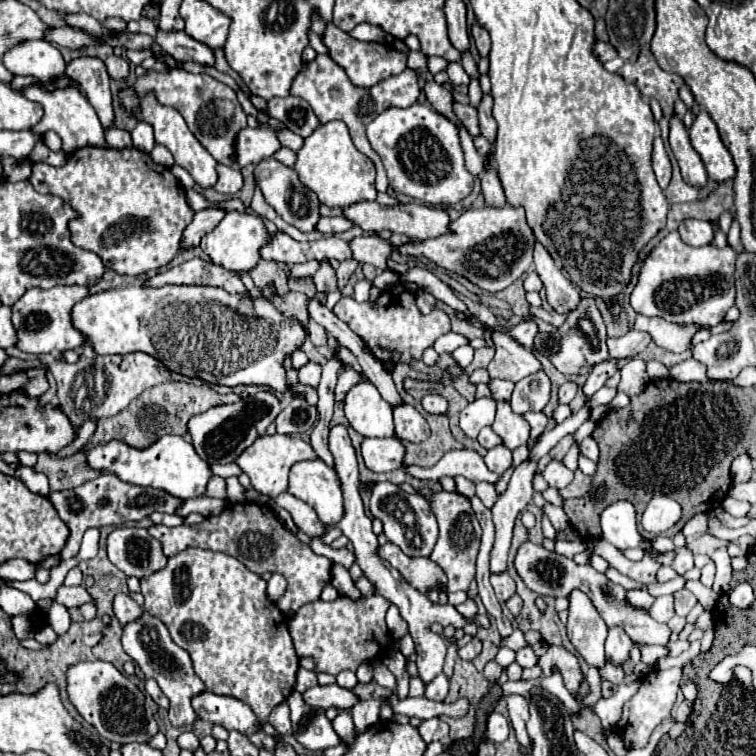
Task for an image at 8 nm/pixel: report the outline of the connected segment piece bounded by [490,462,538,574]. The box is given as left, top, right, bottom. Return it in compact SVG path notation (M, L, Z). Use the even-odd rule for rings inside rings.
M522 462L514 468L514 474L510 478L508 490L498 498L498 502L492 508L492 518L496 524L496 538L490 552L490 572L506 572L508 562L508 550L512 540L512 528L516 516L532 502L534 490L532 490L532 476L536 472L534 462Z

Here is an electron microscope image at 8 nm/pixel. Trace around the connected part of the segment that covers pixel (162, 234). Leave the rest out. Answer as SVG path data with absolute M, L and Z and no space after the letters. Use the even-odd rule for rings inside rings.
M86 146L72 154L66 166L56 168L48 164L32 164L32 176L28 180L38 192L60 196L80 214L78 220L70 222L74 244L84 250L96 252L104 260L106 268L116 270L118 274L138 276L172 262L172 258L180 252L182 228L186 228L186 224L194 216L192 208L186 202L186 194L178 186L172 172L168 168L162 168L160 164L154 164L154 160L150 160L150 154L136 148L114 150Z

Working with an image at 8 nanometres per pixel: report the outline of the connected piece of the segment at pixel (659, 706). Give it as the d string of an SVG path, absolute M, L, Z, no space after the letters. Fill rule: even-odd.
M680 668L654 670L644 678L644 682L640 684L638 694L630 702L626 702L622 718L620 718L618 726L616 726L616 730L622 736L626 748L644 746L648 742L650 734L654 732L654 728L670 714L670 710L672 710L672 706L676 702L676 692L678 692L678 686L680 686L680 678L682 678Z

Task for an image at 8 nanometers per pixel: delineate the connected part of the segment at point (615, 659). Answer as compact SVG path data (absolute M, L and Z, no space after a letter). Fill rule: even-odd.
M610 628L606 638L606 658L614 666L622 666L630 658L630 650L634 648L634 642L626 636L622 628Z

